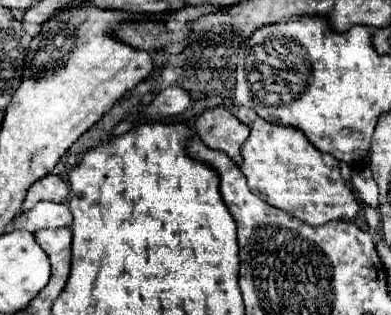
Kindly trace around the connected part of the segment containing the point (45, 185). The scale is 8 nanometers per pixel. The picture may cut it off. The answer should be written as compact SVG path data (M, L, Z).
M46 175L38 179L26 193L22 211L30 211L38 201L52 201L52 203L66 203L70 195L68 183L58 175Z

